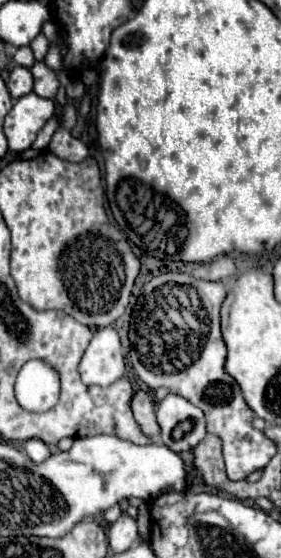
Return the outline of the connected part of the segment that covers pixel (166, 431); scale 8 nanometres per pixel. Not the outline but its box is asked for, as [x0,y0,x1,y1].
[157,393,205,453]

